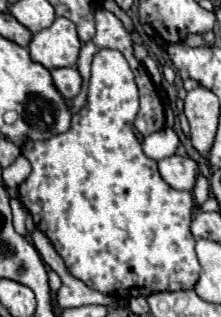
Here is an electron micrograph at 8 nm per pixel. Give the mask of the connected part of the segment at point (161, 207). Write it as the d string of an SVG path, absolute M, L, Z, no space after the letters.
M100 50L94 60L92 60L92 78L90 78L90 88L88 88L88 104L84 108L80 108L72 120L72 126L68 132L64 134L56 134L48 140L26 140L22 144L22 156L30 160L32 164L32 172L30 176L18 186L18 200L22 202L22 206L32 214L32 220L36 224L36 228L40 232L44 232L48 236L48 240L52 242L52 246L56 248L56 252L62 256L68 272L82 280L88 288L98 290L102 294L110 294L110 296L118 296L118 298L134 298L134 296L150 296L154 292L176 292L176 290L192 290L200 278L200 264L194 252L194 236L190 232L190 224L192 224L192 210L194 210L194 198L190 192L180 192L170 188L160 172L158 172L158 164L148 158L142 152L142 144L140 138L134 132L134 118L138 112L138 88L134 82L134 74L128 66L128 62L124 60L124 56L120 56L120 52L116 50Z

